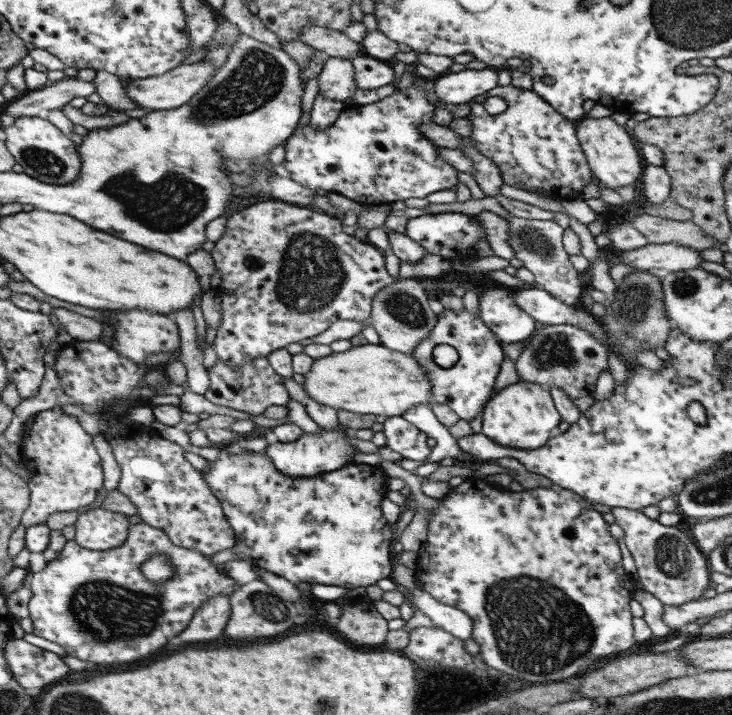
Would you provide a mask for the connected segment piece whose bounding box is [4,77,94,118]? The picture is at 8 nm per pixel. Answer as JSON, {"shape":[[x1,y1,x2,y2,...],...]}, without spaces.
{"shape":[[75,77,63,78,6,102,4,113,13,118,37,117,67,105,72,98,86,97,93,92,94,84,91,81,85,82]]}

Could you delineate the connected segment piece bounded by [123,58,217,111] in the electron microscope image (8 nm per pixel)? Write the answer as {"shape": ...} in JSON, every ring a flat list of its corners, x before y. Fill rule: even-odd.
{"shape":[[204,58,189,65,177,65,175,68,168,70,159,76,152,76,140,79,130,79,123,83,124,93,130,100,138,106,142,106,143,111,169,110,181,106,187,102,214,74,217,68,214,68,210,62,206,62]]}

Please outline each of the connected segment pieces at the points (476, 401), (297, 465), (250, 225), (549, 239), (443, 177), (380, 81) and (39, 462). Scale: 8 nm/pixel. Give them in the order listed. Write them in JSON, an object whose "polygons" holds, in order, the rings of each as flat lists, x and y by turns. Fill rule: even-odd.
{"polygons":[[[444,309,436,316,435,325,430,328,429,334,416,342,410,357,424,370,425,377,431,385,432,402,447,405,460,419,470,421,482,411,484,404,489,400,504,352,501,351,498,338,478,316,465,309,459,312],[437,344,449,344,455,348,458,354,456,363,449,368,442,368,434,363,431,350]],[[341,427,340,431,321,429,315,434,301,433,293,442,279,442,267,445,263,452,272,460,272,465,288,477,312,477,347,465,358,450,354,449,344,437,354,435,353,430]],[[259,199,258,202,249,205,239,212,227,217,224,233,222,237,213,244,209,254,213,258,215,269,221,277,221,288,219,304,221,305,221,320,215,329,215,337,212,341,212,348,218,356,218,360,228,367,242,367,249,359,264,356,266,357,272,350,283,348,290,342,299,342,303,338,311,338,321,334,327,327,337,320,365,321,370,316,372,296,381,288,394,282,393,278,385,270,384,256,382,252,366,241,359,241,354,236,347,236,341,231,342,224,339,216,316,213,305,206,292,205,291,203,272,199]],[[513,215,504,219,507,221,507,245,511,247,513,257,535,277,533,285,558,298,565,306,580,305,583,287,563,250,561,227,552,220,525,219]],[[412,84,403,91,395,89,393,94,371,104,345,107,326,129,317,130,311,125,295,127,284,140,284,160,280,171,293,182,315,190,336,192,353,202,366,207,379,207,405,198,426,198,431,192,455,186,455,168,449,166,437,153,439,147,417,130,417,125,431,121,435,106,428,103,424,90]],[[369,56,353,57,353,80,357,89,375,90,399,79,391,67,391,63,382,62]],[[60,406,35,413,27,420,28,425,22,438,21,463,28,473,32,474,27,483,30,501,20,516,20,524,27,530,35,524,45,524,47,515,61,510,83,510,95,500,95,496,102,488,103,473,99,456,91,443,91,435,83,431,75,417,63,413]]]}

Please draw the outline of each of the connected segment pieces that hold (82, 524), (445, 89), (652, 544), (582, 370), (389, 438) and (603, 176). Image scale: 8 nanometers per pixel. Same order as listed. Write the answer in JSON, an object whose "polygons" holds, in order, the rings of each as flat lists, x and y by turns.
{"polygons":[[[101,507,80,512,74,523,74,537,79,546,89,550,107,550,119,546,127,536,127,516]],[[468,66,458,72,447,72,434,79,435,96,446,104,463,104,471,97,497,86,497,69]],[[613,507,610,512,615,520,614,524,617,524,623,530,622,538,625,548,634,560,637,572,635,585,641,587,641,590,652,594,663,605,679,606,684,602,699,599,701,592,712,586,708,575,708,561,694,544,691,534,687,534,687,530,679,530,679,526,663,526,656,520,647,518,640,510]],[[573,325,540,326,525,341,521,353,514,360,519,380,533,382,546,389,555,387,573,400,591,396,599,372,608,370,607,349,596,338]],[[389,416,382,422,384,446,400,454,407,460,423,462,429,455,428,438,416,426,407,422,402,416]],[[584,116,576,125,576,137,591,169,594,180,601,186,615,189,629,186,641,176,641,160,631,143,629,134,610,117,590,118]]]}

